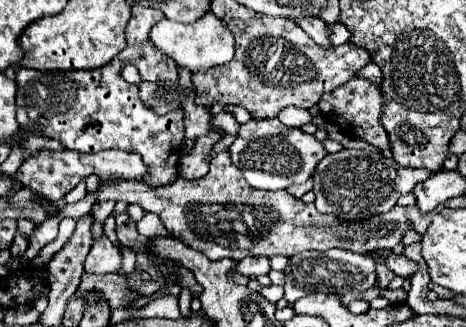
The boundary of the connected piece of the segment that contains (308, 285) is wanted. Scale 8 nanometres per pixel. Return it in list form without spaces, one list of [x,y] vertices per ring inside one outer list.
[[[330,249],[330,251],[304,251],[294,257],[290,257],[286,269],[286,283],[284,283],[284,299],[288,303],[294,303],[300,297],[306,297],[308,293],[364,293],[366,289],[376,285],[376,273],[374,273],[374,261],[368,253],[352,253],[342,249]]]

